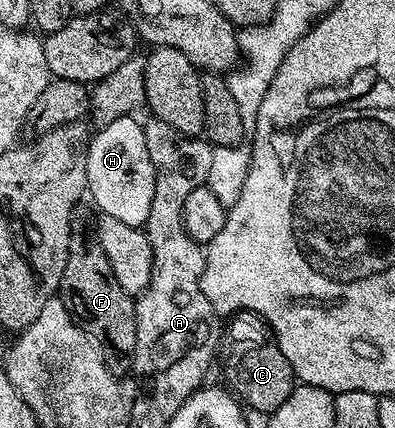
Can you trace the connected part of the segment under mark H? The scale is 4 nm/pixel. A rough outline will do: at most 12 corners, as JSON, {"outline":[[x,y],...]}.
{"outline":[[122,116],[87,144],[87,194],[143,228],[156,170],[141,120]]}

